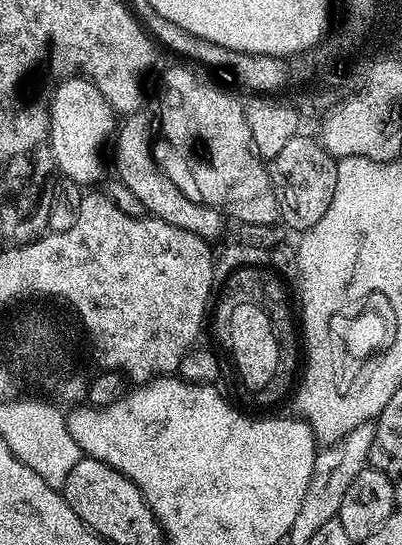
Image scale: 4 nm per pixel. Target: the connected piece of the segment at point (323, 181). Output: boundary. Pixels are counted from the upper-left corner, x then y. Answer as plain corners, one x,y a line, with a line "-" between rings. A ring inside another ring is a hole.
299,134
292,138
292,142
284,145
284,150
280,150
280,154
276,154
276,158
268,164
270,184
276,194
281,223
305,230
318,222
332,202
337,169
335,157
315,137
313,140
310,136

